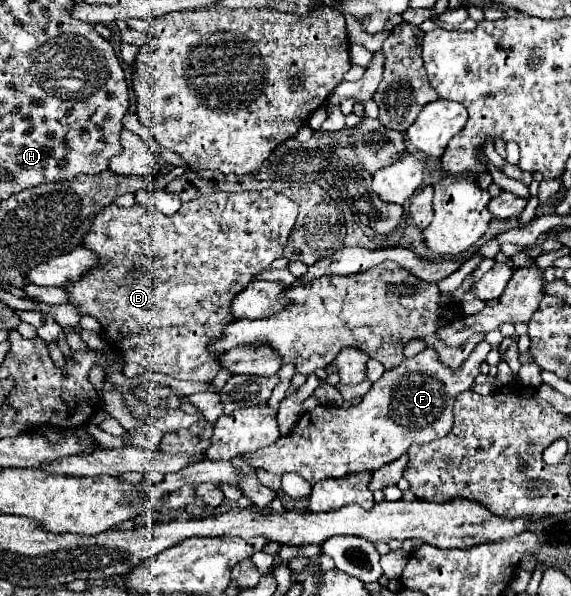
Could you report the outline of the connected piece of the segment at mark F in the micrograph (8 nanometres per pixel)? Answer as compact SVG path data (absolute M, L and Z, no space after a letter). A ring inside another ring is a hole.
M480 342L458 370L450 370L438 360L434 350L426 348L406 358L394 370L384 372L358 406L316 406L314 412L304 414L290 434L248 454L252 468L274 474L294 472L310 484L326 478L340 478L350 472L374 472L406 454L410 446L432 442L452 430L454 400L460 392L472 388L474 378L480 374L480 364L490 350L490 344Z

